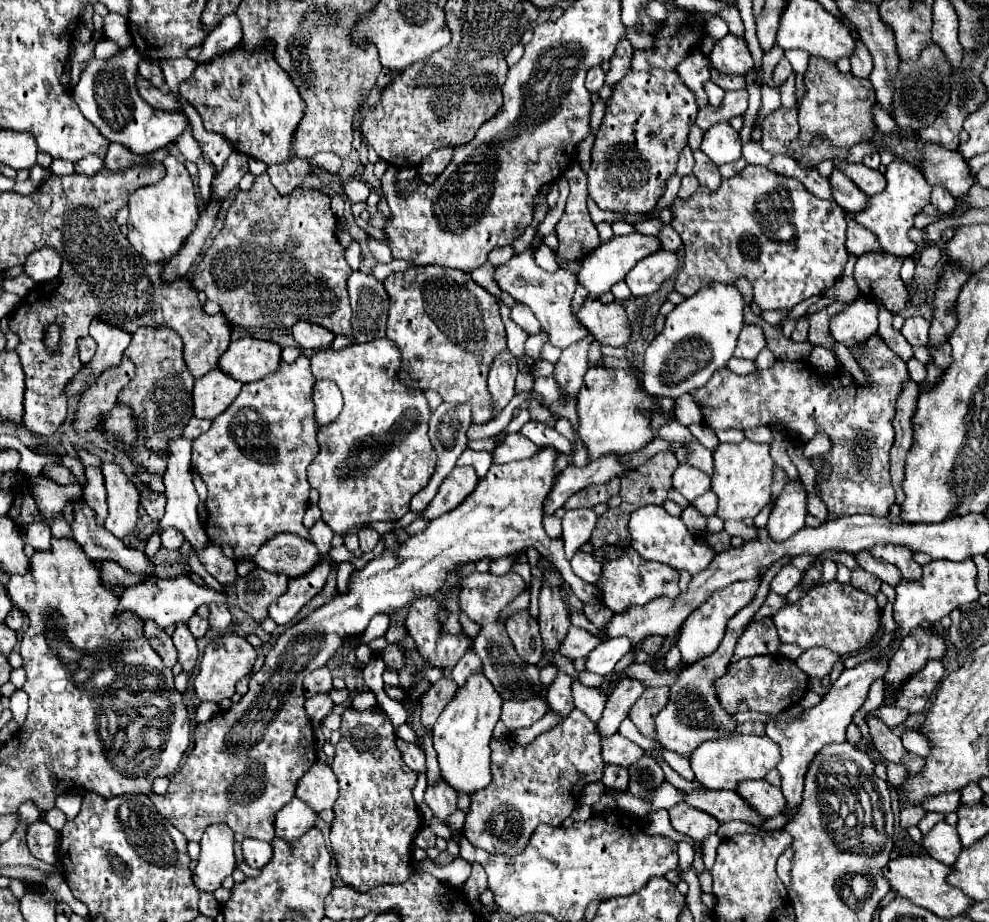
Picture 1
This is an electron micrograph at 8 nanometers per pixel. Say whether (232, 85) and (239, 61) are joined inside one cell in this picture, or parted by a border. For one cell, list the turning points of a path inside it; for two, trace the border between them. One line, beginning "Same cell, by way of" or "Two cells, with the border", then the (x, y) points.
Same cell, by way of (235, 80), (230, 68)

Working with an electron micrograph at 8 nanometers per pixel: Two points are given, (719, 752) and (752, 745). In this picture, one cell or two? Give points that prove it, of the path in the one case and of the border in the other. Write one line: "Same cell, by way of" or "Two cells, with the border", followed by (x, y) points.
Same cell, by way of (737, 752)

